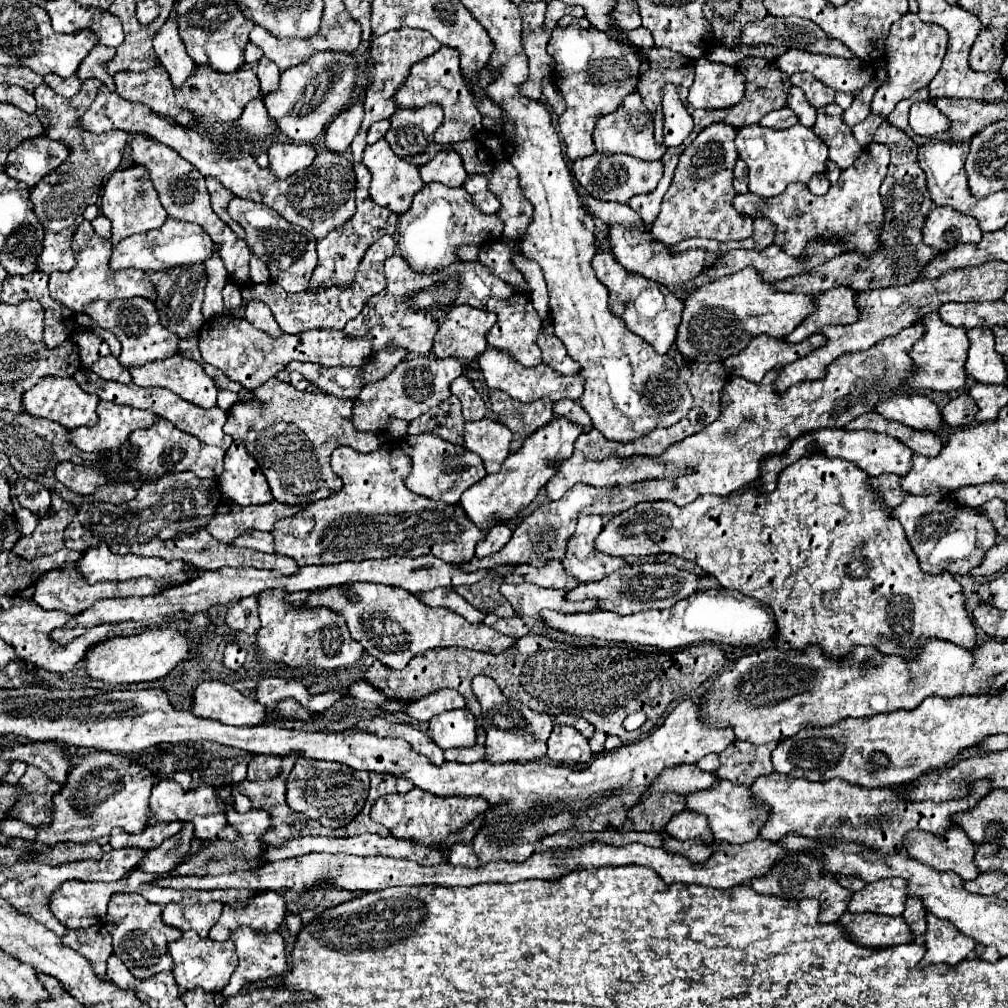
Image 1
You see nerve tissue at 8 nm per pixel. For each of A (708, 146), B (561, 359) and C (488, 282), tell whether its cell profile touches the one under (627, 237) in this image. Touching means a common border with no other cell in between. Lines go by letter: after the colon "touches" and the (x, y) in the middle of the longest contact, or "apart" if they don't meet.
A: touches (656, 239)
B: apart
C: apart

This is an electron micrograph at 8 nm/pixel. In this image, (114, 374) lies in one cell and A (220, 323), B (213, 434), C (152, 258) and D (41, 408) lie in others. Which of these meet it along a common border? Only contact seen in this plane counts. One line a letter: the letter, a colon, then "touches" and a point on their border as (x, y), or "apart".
A: apart
B: touches (108, 380)
C: apart
D: apart

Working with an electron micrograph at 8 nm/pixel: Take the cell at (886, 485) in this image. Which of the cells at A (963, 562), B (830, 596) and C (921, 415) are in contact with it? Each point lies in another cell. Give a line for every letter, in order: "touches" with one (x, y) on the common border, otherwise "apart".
A: touches (900, 503)
B: touches (877, 494)
C: apart

